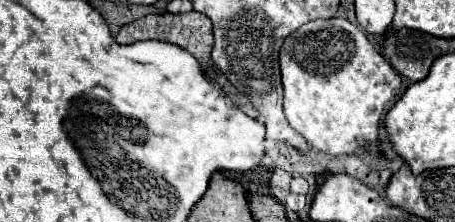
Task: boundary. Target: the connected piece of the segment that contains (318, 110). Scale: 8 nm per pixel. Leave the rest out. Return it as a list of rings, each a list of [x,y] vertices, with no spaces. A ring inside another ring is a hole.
[[[343,17],[309,21],[285,39],[279,53],[279,65],[285,91],[285,115],[291,127],[299,131],[311,147],[335,157],[339,153],[357,153],[365,163],[377,169],[383,179],[389,179],[389,163],[385,159],[379,159],[377,153],[377,133],[387,105],[393,101],[401,85],[401,77],[389,65],[389,61],[371,45],[367,35]]]

